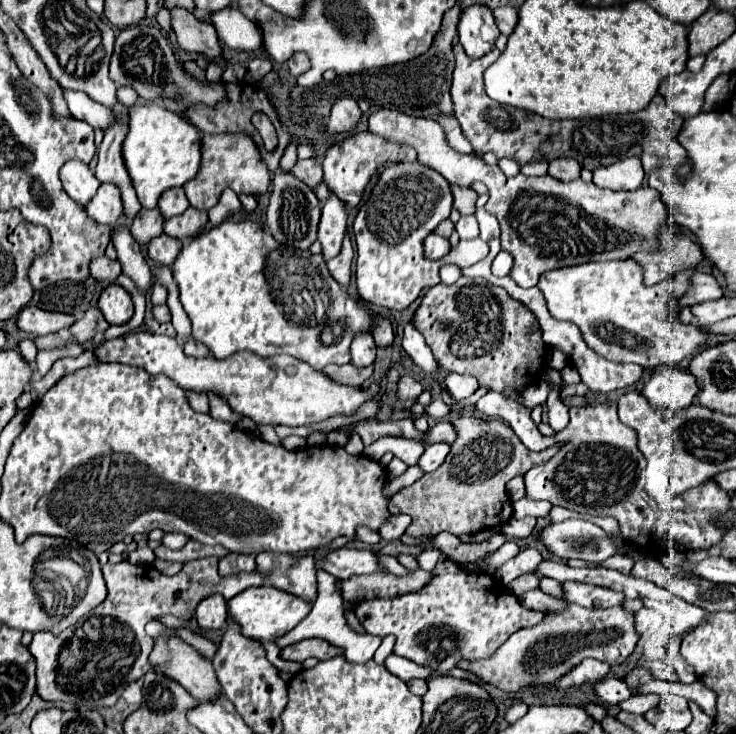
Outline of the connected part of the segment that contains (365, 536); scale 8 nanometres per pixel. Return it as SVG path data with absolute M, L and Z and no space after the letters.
M360 526L360 528L356 528L354 540L364 542L364 544L376 544L376 542L380 542L380 534L376 530L370 530L366 526Z

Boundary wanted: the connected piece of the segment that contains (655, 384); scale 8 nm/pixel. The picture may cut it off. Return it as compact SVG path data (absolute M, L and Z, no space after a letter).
M666 366L652 374L652 378L644 384L642 394L656 408L678 410L694 402L698 394L698 386L696 386L696 378L690 372L678 370L674 366Z

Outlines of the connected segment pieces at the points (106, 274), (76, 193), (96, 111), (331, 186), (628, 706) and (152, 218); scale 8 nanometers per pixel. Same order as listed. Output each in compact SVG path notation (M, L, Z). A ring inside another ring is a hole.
M106 256L100 258L92 258L90 260L90 276L94 280L114 280L120 274L120 262L118 260L110 260Z
M68 160L62 168L60 168L60 180L64 184L64 190L68 192L68 196L78 202L78 204L88 204L88 200L96 194L96 190L100 188L100 182L96 180L96 176L90 172L88 164L80 162L80 160Z
M64 90L64 98L68 102L70 114L76 120L84 120L92 128L98 128L98 130L106 130L110 126L110 112L112 112L110 108L100 106L92 98L88 98L86 94L72 92L72 90Z
M362 132L356 134L352 138L346 138L338 144L334 144L326 156L324 156L324 184L328 186L328 190L338 196L340 200L344 200L344 204L348 208L356 206L362 198L362 192L370 180L370 176L384 164L396 164L396 162L414 162L416 160L416 152L410 146L374 136L370 132Z
M648 694L648 696L630 696L628 700L620 702L620 710L632 712L632 714L646 714L650 708L658 704L658 694Z
M142 208L136 214L130 232L132 232L132 236L136 238L138 244L148 244L152 238L162 234L162 224L164 224L164 218L162 218L160 210L156 210L156 208L154 210L146 210L146 208Z

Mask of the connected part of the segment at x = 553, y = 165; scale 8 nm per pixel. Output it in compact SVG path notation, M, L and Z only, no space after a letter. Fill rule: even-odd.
M558 158L558 160L552 160L548 164L550 164L548 166L548 176L556 178L556 180L568 182L568 180L580 178L580 164L572 158Z

